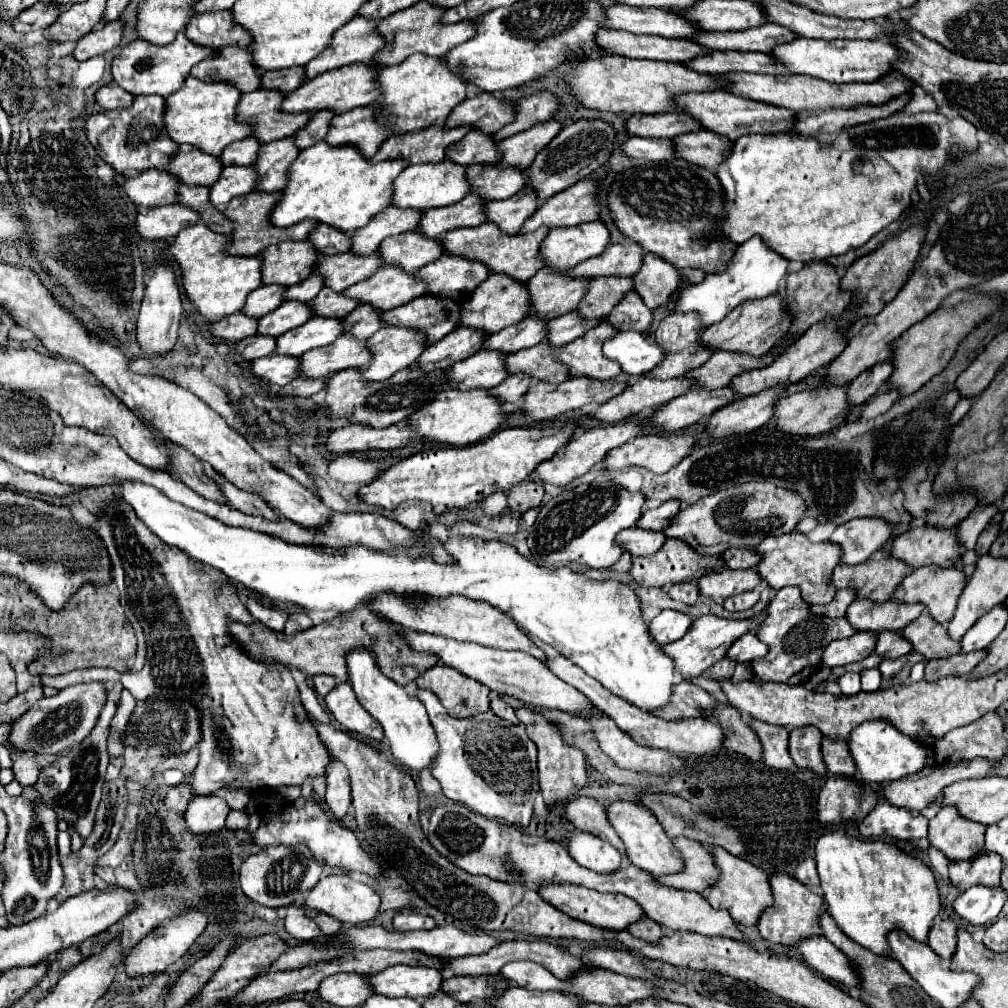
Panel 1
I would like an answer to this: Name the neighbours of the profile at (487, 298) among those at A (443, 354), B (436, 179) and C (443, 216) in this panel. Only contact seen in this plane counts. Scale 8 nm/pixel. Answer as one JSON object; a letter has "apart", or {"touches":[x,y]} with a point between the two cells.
{"A":{"touches":[473,328]},"B":"apart","C":"apart"}

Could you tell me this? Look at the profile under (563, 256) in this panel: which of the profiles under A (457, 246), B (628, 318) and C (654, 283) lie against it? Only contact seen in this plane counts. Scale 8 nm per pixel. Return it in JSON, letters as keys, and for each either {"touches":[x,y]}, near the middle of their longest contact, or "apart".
{"A":{"touches":[540,246]},"B":"apart","C":"apart"}

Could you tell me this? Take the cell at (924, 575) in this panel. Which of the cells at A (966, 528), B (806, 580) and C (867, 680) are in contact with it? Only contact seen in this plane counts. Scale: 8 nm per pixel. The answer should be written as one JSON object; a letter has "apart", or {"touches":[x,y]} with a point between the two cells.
{"A":"apart","B":"apart","C":"apart"}

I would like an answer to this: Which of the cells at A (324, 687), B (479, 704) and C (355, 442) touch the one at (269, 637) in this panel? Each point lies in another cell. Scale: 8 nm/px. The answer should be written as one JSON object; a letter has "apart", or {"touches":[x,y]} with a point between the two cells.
{"A":{"touches":[326,674]},"B":{"touches":[425,671]},"C":"apart"}

